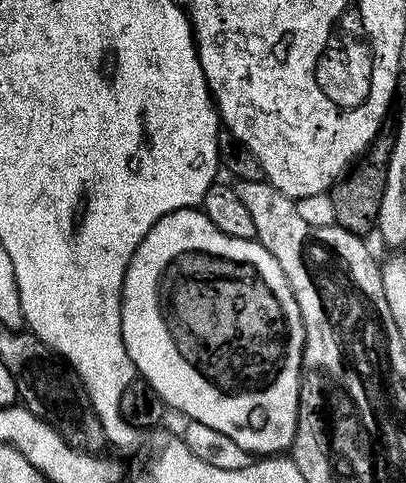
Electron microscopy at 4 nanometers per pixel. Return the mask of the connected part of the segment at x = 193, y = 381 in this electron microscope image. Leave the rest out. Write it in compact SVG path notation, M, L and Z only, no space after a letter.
M185 209L164 215L142 237L134 257L124 274L124 284L120 294L120 316L122 317L122 341L126 345L126 353L136 366L136 374L162 397L165 408L181 411L185 420L210 425L210 429L218 429L230 441L242 445L253 457L272 457L277 453L289 450L296 436L296 426L300 416L300 377L304 369L304 322L298 309L298 301L290 289L290 281L286 281L286 273L282 273L282 265L274 261L272 254L255 239L239 239L226 237L222 229L212 224L203 210Z

